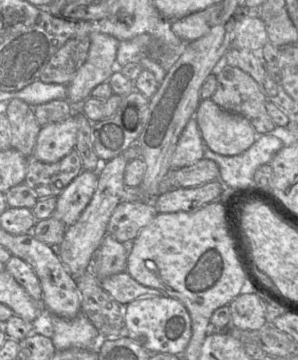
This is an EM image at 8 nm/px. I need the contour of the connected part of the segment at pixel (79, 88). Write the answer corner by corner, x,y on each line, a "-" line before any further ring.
93,32
89,35
90,48
85,63
76,76
67,84
67,100
72,105
81,105
91,96
92,90
108,82
116,68
116,56
120,41
108,34

